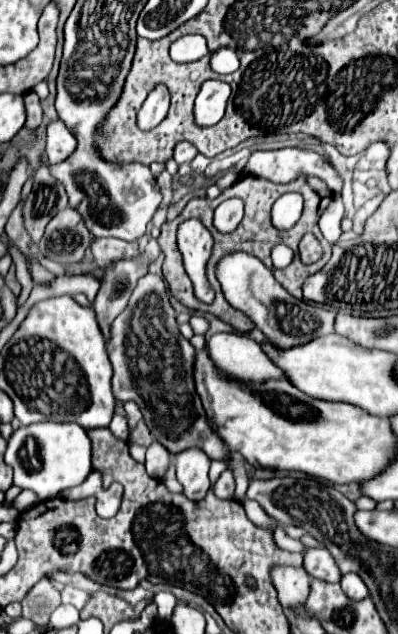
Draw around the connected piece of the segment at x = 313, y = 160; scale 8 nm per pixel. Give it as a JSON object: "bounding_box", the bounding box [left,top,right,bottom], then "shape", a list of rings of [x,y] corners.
{"bounding_box":[244,147,343,194],"shape":[[[298,147],[254,151],[244,171],[246,175],[266,177],[274,183],[288,183],[298,175],[314,175],[322,179],[335,194],[340,194],[343,187],[342,179],[324,155]]]}

